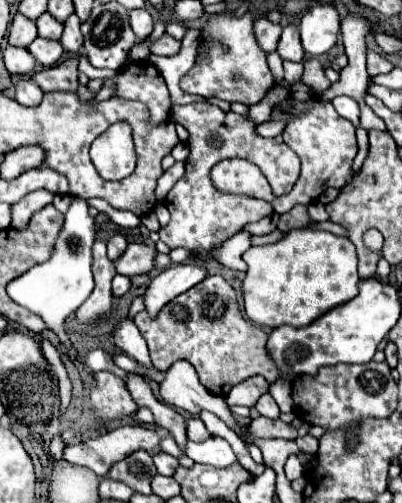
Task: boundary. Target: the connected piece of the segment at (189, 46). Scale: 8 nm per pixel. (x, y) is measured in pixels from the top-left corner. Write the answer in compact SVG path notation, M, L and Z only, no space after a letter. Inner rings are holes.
M188 29L181 41L182 46L177 55L164 57L151 54L149 57L149 61L157 67L167 83L171 97L171 108L175 105L207 102L205 97L184 93L180 88L182 77L194 66L200 36L199 29Z

